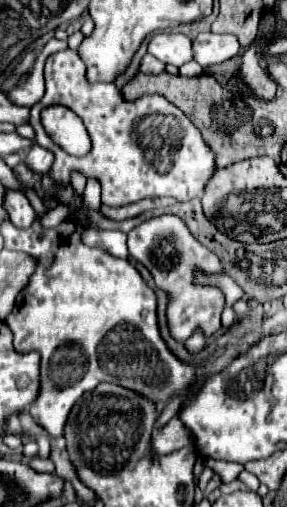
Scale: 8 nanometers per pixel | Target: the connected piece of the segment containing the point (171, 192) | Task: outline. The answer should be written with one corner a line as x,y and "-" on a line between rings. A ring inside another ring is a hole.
70,48
56,52
54,56
50,56
46,60
44,76
46,76
46,94
38,104
34,104
30,108
30,126
36,130
36,144
54,154
54,164
48,172
54,186
58,186
62,190
66,186
70,186
72,172
80,172
86,178
96,178
102,186
102,204
112,206
112,208
128,206
128,204
134,204
144,198
162,198
162,196
172,196
178,202
186,202
186,200
192,200
202,194
202,190
214,170
214,154
202,140
202,134
198,132
198,128
194,128
192,122
176,106
172,106
164,96
144,94
136,100
126,100
112,82
90,84
86,78
84,62
80,60
78,52
70,50
-
50,104
62,104
66,108
72,108
74,114
78,114
82,118
82,122
92,138
90,154
86,154
84,158
70,158
44,132
44,128
40,124
40,110

